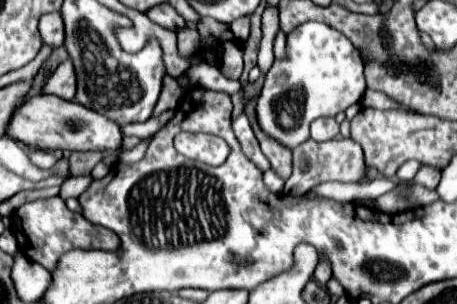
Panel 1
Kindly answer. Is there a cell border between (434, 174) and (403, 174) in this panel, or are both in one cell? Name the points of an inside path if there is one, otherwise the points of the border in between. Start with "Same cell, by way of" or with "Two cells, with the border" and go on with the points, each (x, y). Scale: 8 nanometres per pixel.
Two cells, with the border (413, 182), (414, 177), (418, 172), (418, 169), (420, 169), (421, 167), (421, 164)

